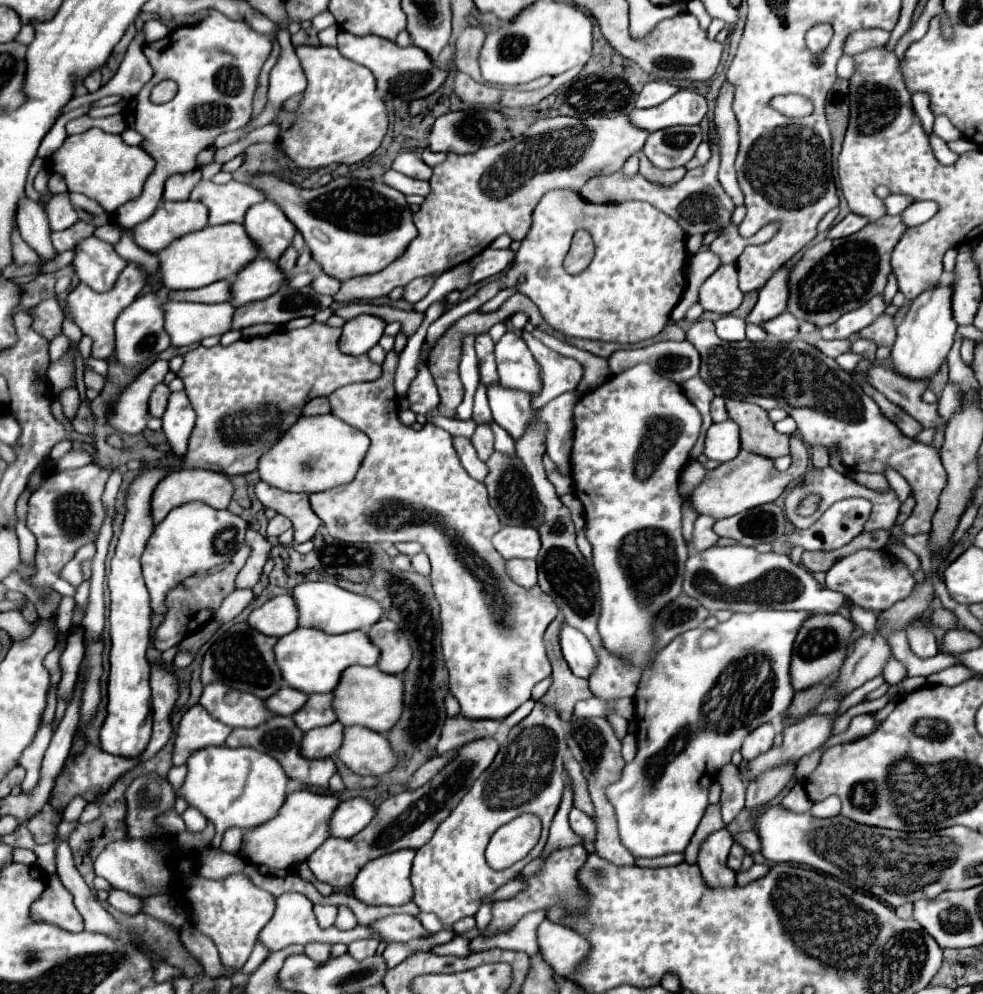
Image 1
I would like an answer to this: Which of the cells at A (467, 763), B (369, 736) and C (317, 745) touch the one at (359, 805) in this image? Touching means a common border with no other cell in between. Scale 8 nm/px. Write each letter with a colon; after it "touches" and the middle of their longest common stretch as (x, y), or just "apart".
A: touches (358, 831)
B: apart
C: apart

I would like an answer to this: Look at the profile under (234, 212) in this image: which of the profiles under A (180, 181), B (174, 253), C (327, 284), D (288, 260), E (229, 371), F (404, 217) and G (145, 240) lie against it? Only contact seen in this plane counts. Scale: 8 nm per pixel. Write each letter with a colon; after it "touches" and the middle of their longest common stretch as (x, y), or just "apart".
A: touches (193, 188)
B: touches (224, 224)
C: apart
D: apart
E: apart
F: touches (257, 189)
G: touches (205, 207)

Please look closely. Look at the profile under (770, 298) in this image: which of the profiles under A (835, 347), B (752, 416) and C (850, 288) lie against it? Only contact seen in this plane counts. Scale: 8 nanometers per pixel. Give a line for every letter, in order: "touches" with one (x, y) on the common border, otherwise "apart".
A: apart
B: apart
C: touches (787, 287)

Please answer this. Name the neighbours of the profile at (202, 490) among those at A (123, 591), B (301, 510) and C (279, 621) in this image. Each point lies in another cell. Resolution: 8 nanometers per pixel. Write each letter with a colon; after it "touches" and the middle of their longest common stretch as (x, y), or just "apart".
A: touches (150, 499)
B: apart
C: apart

